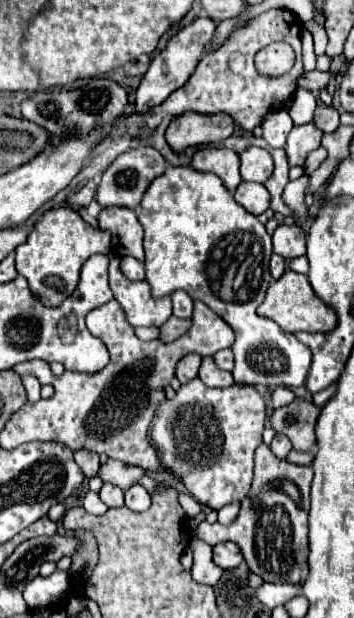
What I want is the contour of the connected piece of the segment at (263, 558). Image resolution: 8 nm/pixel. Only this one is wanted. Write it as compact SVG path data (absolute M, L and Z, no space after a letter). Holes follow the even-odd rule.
M260 445L256 449L256 467L254 467L254 481L248 495L242 499L242 507L238 517L228 525L222 527L220 523L202 523L198 525L196 537L206 541L208 545L216 545L220 541L234 541L240 545L244 561L248 569L260 575L268 583L300 583L308 577L308 511L310 511L310 481L312 481L312 467L310 465L292 465L286 459L276 459L268 445ZM282 483L294 483L300 489L300 495L290 495L290 487L280 487Z

